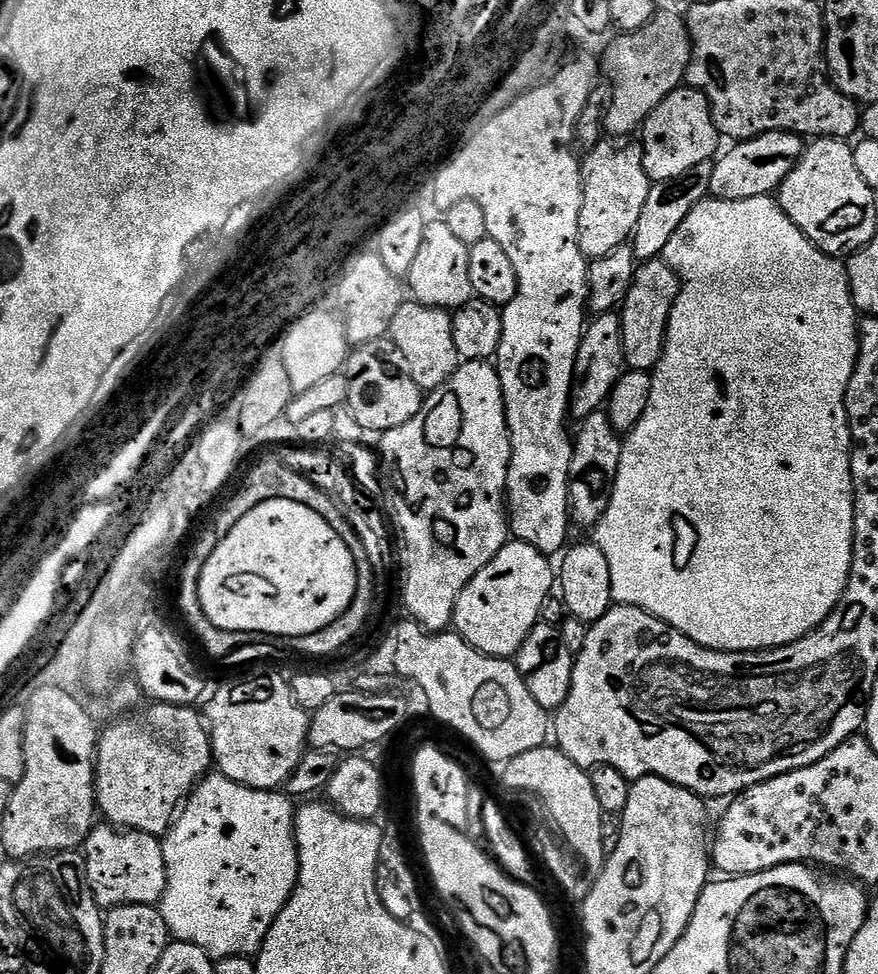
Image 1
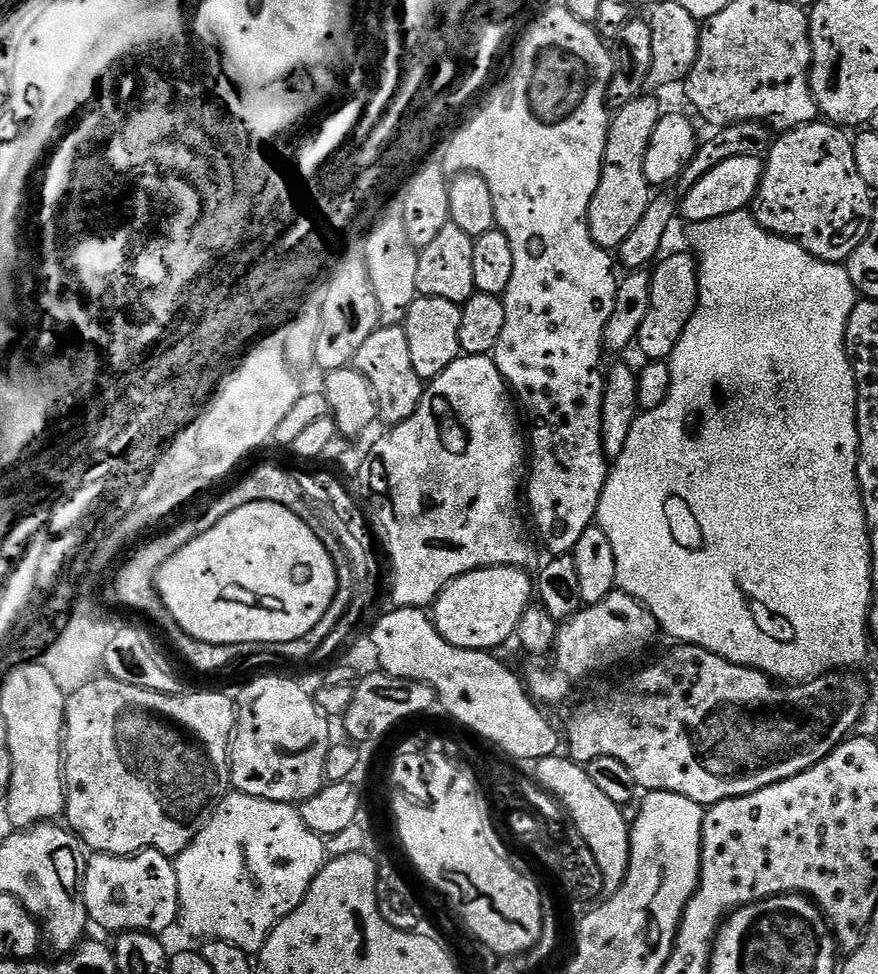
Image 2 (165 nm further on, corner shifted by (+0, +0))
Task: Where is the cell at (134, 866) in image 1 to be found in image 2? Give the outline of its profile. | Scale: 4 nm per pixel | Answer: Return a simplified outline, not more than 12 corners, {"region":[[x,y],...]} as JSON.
{"region":[[147,848],[89,855],[93,925],[164,934],[180,916],[175,863]]}

